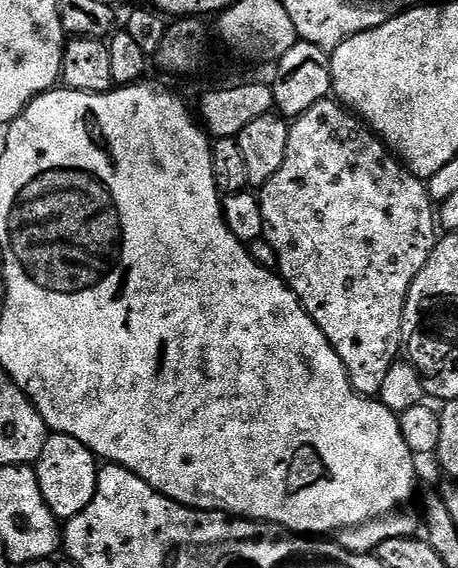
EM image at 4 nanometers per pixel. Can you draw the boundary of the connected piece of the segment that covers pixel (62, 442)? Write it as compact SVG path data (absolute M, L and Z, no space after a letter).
M49 433L46 444L42 448L42 456L34 464L38 476L38 488L42 488L42 496L54 512L54 516L67 520L78 516L94 500L94 492L98 488L100 466L95 454L82 444L82 440L74 440L74 436Z

